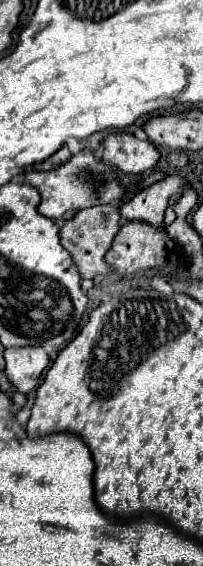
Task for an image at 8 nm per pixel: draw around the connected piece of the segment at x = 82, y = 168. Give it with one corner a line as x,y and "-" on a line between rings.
88,150
74,154
60,168
54,168
50,172
28,172
24,176
26,176
26,182
30,186
34,186
42,196
42,200
38,204
38,212
52,218
52,220
60,220
64,214
78,212
88,206
110,204
112,200
122,200
124,192
126,192
124,186
116,180
114,170
104,160
98,160

